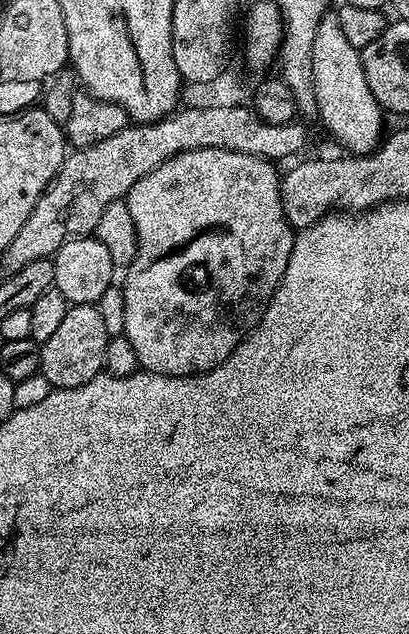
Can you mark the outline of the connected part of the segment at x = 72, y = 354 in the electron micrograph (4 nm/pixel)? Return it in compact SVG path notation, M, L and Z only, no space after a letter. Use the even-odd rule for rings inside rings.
M92 303L70 306L67 317L55 328L55 334L41 344L40 378L45 378L50 388L78 387L102 374L105 350L111 343L107 329L103 329L103 317Z

